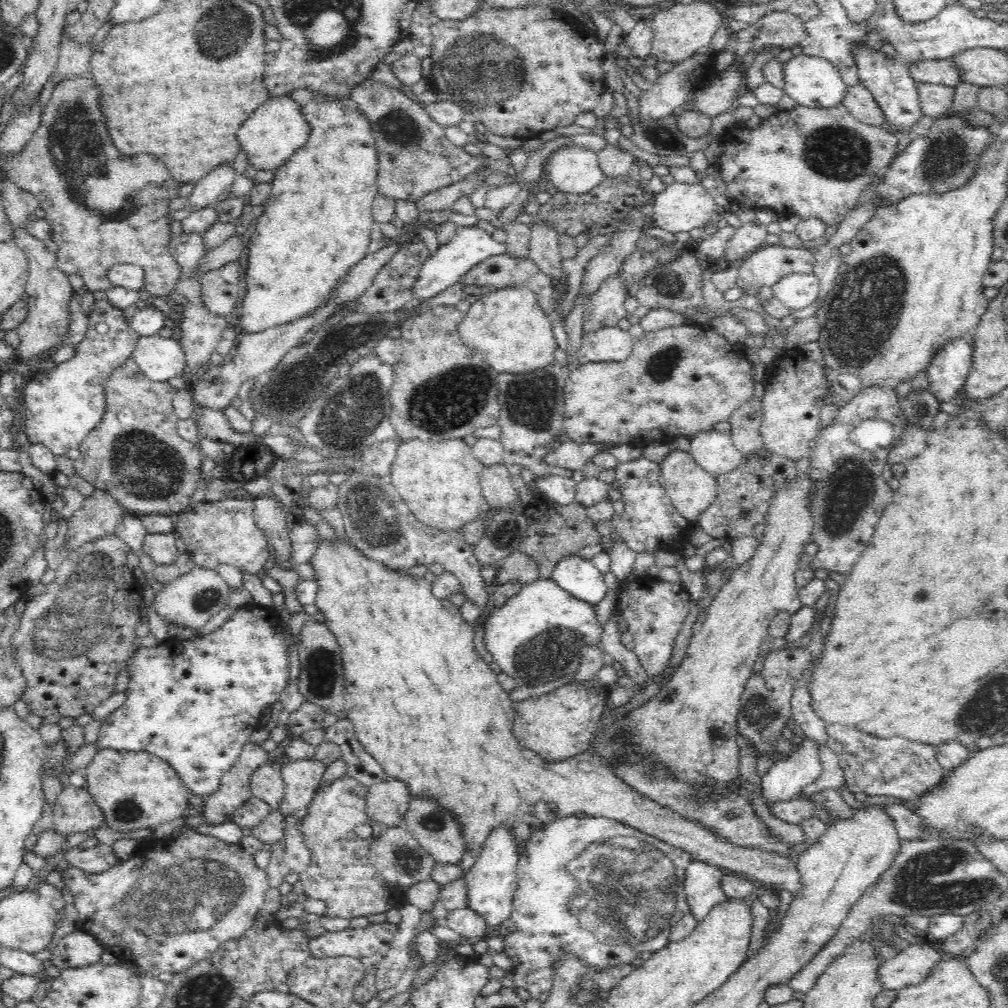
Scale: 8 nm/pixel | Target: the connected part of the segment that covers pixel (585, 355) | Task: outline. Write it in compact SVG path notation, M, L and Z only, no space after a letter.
M616 326L602 327L600 330L586 333L582 348L578 352L580 363L621 362L632 354L636 338L628 331Z

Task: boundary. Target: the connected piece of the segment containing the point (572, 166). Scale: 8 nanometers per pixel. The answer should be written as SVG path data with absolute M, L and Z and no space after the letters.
M578 144L562 146L544 163L542 181L550 180L559 191L574 194L584 194L600 184L604 173L598 165L597 153Z

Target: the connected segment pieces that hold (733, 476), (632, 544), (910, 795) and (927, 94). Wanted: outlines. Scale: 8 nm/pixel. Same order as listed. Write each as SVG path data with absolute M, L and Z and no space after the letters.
M764 446L754 452L744 453L736 470L715 477L717 494L712 504L702 512L698 523L703 530L715 538L729 539L750 536L754 526L766 523L768 500L772 499L779 487L786 485L798 472L799 461L774 454Z
M637 458L634 460L631 460L630 462L623 462L623 463L619 463L619 465L614 469L615 471L615 487L620 491L620 493L622 493L622 502L624 502L624 512L622 515L616 515L615 513L610 517L610 520L602 520L602 522L596 522L594 529L596 529L596 533L598 533L598 542L594 542L594 545L596 545L597 543L600 544L600 546L602 547L602 550L604 550L604 552L610 552L612 550L614 539L616 539L616 541L622 541L622 543L626 544L626 546L628 546L628 549L634 551L634 552L651 552L653 550L666 550L666 551L671 551L673 552L673 550L675 551L675 553L679 554L679 549L682 548L682 546L684 546L684 544L688 544L688 542L690 542L690 538L688 538L688 535L691 534L692 532L692 523L687 519L684 518L679 512L678 510L676 510L676 508L674 508L674 505L672 504L672 501L670 500L670 498L667 496L666 490L662 487L661 484L661 466L656 463L656 462L652 462L651 460L648 460L647 458Z
M844 724L826 725L827 746L833 751L844 771L846 789L853 794L868 796L893 796L915 801L919 796L942 782L948 771L938 763L936 748L930 744L914 742L901 736L880 738L862 729Z
M917 83L922 112L926 116L939 117L953 105L955 87L941 84Z

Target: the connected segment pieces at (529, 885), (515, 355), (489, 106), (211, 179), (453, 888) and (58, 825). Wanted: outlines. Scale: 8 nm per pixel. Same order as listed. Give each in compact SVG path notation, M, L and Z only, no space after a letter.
M573 815L556 820L548 824L543 830L536 830L532 838L530 838L528 846L526 846L524 851L519 853L517 864L518 888L514 895L512 916L508 921L503 922L496 928L494 932L504 941L505 954L512 960L513 968L510 972L514 975L513 980L516 988L526 989L530 992L531 998L545 1003L545 1000L550 998L553 987L553 965L557 962L558 956L562 956L562 954L577 954L578 958L581 958L584 963L590 964L594 969L606 969L612 966L631 964L634 958L640 957L642 952L655 953L657 950L668 946L668 943L671 942L669 936L672 927L690 911L683 880L685 878L686 867L692 861L694 861L693 854L690 854L687 850L672 846L663 840L649 836L637 829L606 817L576 818Z
M509 287L492 290L490 294L482 295L471 304L458 324L458 334L462 343L476 354L477 358L482 356L497 373L522 374L552 364L554 354L558 350L552 328L551 319L528 288Z
M519 7L514 9L500 8L482 8L474 16L466 20L440 20L431 26L432 44L431 44L431 75L429 79L433 84L434 91L437 91L440 98L455 102L463 109L470 112L475 118L475 123L482 123L487 130L500 136L512 136L525 141L538 137L540 132L545 130L554 130L556 126L570 126L574 124L576 116L582 113L592 113L594 107L600 100L600 94L606 90L605 74L603 71L603 62L609 54L604 45L600 43L596 32L591 30L572 15L563 11L554 11L550 7Z
M230 165L214 167L214 170L211 170L204 178L197 180L186 206L192 206L192 214L206 207L215 206L218 196L224 194L237 175L238 173Z
M465 878L454 879L441 887L438 900L426 915L426 921L433 925L443 924L453 910L466 908L468 891Z
M69 785L63 788L52 806L54 814L53 830L67 841L70 834L92 833L104 824L102 811L94 802L86 787Z

